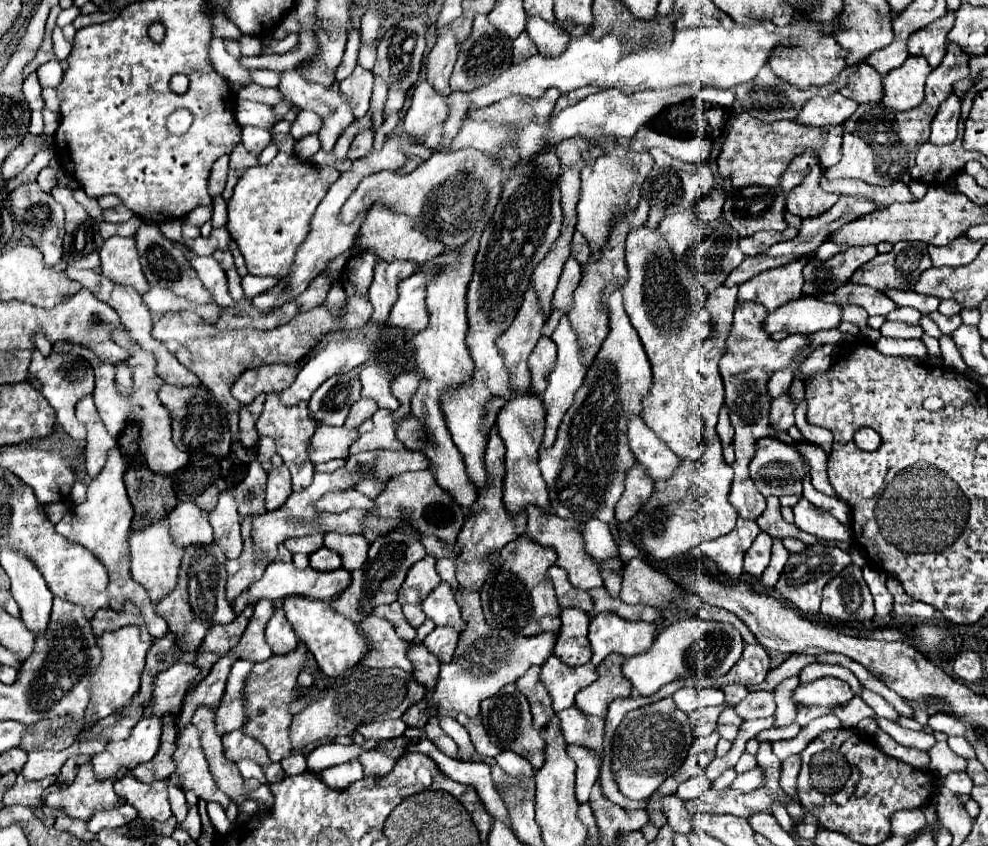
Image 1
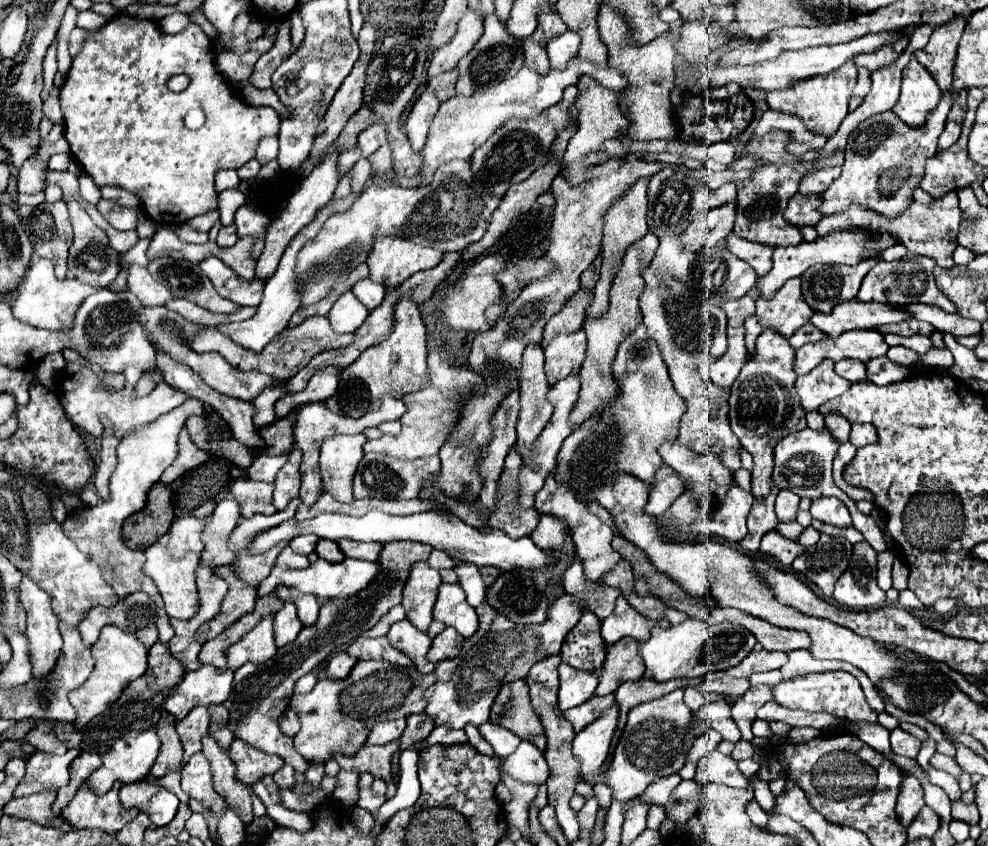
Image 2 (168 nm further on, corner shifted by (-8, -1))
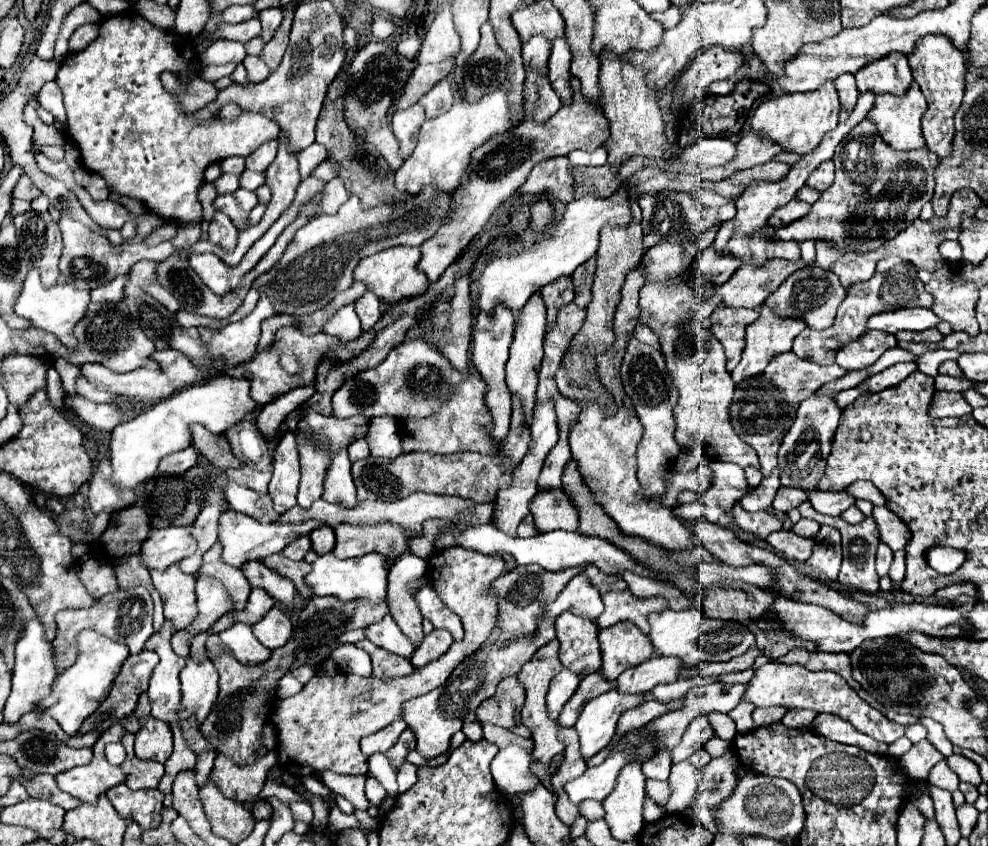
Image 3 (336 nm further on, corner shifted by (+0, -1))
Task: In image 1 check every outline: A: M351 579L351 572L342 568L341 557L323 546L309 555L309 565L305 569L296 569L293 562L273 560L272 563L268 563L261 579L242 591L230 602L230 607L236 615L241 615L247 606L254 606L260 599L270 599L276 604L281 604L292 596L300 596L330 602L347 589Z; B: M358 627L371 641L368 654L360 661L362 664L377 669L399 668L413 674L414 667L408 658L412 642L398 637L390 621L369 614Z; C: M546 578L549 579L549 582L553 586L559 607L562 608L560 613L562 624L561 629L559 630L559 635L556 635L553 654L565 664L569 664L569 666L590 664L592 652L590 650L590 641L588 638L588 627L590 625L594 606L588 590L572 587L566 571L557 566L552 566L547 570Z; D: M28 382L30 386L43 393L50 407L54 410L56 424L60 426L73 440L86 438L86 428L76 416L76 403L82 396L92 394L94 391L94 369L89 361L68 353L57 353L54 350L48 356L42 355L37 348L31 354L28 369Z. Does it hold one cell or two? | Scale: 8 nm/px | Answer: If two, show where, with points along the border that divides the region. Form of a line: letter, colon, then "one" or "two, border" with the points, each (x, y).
A: two, border (308, 567), (310, 566), (315, 570), (321, 571), (342, 568)
B: one
C: two, border (562, 609), (565, 607), (578, 608), (590, 615)
D: one

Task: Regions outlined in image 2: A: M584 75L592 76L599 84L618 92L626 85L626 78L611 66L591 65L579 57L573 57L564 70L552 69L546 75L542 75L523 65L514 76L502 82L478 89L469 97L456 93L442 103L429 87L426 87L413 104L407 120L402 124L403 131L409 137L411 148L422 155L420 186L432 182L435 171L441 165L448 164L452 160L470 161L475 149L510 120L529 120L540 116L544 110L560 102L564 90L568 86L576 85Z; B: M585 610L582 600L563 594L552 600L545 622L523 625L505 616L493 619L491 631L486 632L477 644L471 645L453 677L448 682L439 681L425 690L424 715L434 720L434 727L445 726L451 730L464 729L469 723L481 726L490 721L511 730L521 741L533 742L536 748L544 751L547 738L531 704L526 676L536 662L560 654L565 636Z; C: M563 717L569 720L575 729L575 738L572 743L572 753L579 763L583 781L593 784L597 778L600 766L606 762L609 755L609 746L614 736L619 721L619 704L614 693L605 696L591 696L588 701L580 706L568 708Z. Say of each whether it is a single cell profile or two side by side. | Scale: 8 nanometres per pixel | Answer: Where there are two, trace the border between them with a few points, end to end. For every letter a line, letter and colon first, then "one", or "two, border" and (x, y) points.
A: two, border (440, 103), (430, 122), (426, 139), (420, 152)
B: two, border (525, 679), (519, 678), (507, 682), (496, 693), (489, 709), (490, 720)
C: two, border (615, 702), (596, 718), (576, 733)

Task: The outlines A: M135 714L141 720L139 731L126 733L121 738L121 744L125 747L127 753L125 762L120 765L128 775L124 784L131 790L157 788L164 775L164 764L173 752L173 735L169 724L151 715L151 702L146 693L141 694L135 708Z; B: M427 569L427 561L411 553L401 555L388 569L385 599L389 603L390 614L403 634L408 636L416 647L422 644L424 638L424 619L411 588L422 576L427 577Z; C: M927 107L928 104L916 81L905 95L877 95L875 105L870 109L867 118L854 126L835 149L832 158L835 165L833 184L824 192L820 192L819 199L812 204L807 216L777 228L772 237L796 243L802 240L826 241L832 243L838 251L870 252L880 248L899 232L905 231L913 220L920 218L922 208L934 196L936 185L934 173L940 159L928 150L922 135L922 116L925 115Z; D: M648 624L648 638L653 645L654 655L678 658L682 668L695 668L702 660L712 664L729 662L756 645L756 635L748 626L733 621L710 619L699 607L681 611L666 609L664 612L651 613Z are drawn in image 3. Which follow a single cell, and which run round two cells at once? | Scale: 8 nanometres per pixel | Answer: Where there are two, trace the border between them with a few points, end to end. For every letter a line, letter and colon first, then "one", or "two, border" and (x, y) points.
A: two, border (134, 733), (134, 753), (141, 759), (158, 761), (163, 764)
B: one
C: two, border (867, 118), (876, 126), (881, 138), (889, 146), (899, 150), (925, 147)
D: one

